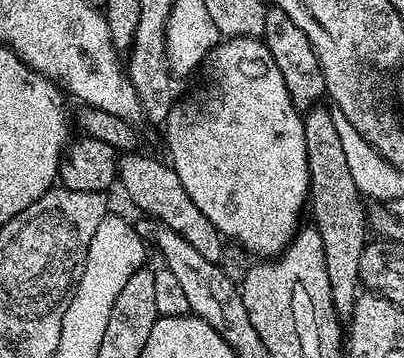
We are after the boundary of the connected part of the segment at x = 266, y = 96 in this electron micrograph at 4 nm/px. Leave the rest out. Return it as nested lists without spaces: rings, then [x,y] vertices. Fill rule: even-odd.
[[[230,37],[221,40],[208,52],[208,58],[203,63],[204,86],[197,93],[192,93],[188,98],[173,105],[166,124],[164,133],[168,136],[168,153],[172,156],[171,168],[182,179],[182,187],[186,187],[186,195],[195,203],[196,209],[214,223],[214,227],[225,237],[245,245],[252,253],[260,253],[265,258],[271,259],[284,252],[292,238],[301,228],[300,212],[305,212],[306,202],[309,200],[310,171],[308,170],[306,135],[304,134],[304,118],[301,110],[292,102],[290,91],[286,89],[286,79],[282,77],[282,71],[278,71],[278,63],[274,63],[274,55],[265,47],[259,37]]]

